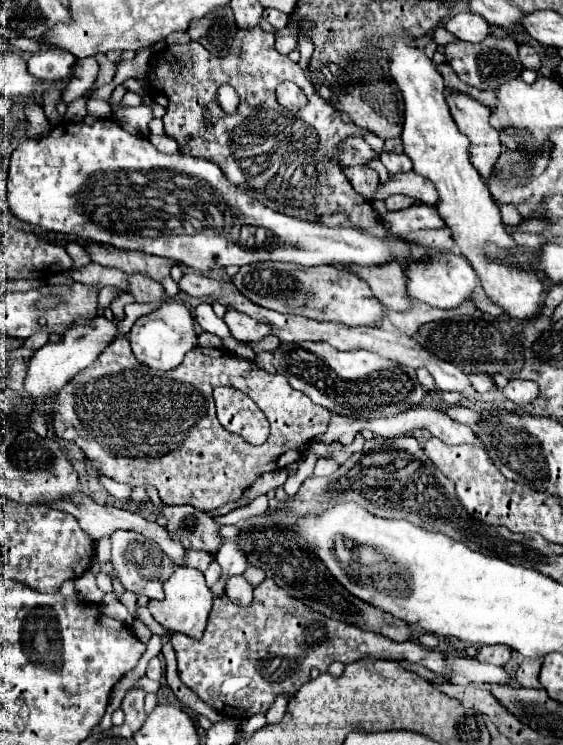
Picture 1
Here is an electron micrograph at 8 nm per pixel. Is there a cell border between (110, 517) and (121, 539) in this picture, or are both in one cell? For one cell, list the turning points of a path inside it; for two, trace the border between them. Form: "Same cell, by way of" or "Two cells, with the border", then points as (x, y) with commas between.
Two cells, with the border (111, 535), (116, 530), (139, 532), (144, 538), (159, 544), (162, 550), (173, 560), (175, 566)

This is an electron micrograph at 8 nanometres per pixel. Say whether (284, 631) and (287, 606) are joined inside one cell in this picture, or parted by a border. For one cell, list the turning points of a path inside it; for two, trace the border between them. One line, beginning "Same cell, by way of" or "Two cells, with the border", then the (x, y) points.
Same cell, by way of (279, 617)

